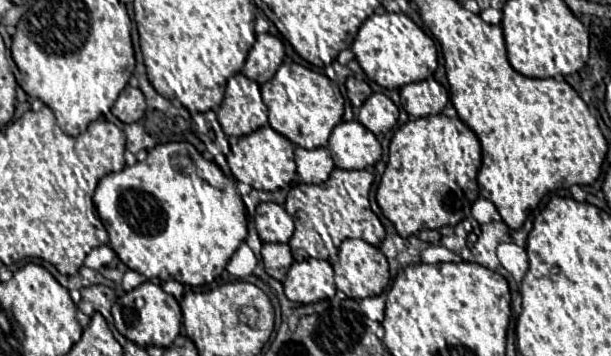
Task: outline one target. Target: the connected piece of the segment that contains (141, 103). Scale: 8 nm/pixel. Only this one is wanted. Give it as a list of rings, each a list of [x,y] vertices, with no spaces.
[[[126,86],[124,92],[120,92],[114,108],[112,108],[114,116],[124,122],[124,124],[132,124],[132,122],[138,122],[144,112],[146,112],[146,100],[144,100],[144,94],[138,90],[138,88],[132,88],[132,86]]]

